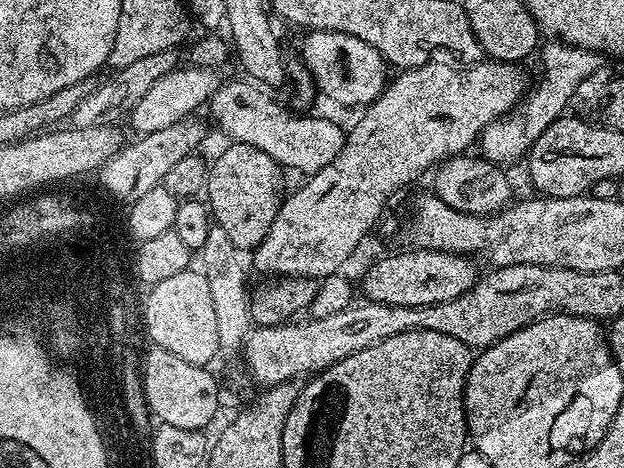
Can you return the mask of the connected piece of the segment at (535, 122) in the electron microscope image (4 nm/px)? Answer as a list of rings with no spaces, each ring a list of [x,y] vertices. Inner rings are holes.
[[[555,39],[549,40],[547,44],[538,53],[538,58],[540,57],[541,63],[544,64],[544,74],[541,75],[540,82],[523,96],[511,116],[490,123],[481,133],[478,149],[484,160],[493,163],[516,161],[519,157],[521,160],[531,149],[532,144],[542,135],[542,131],[546,131],[546,127],[550,127],[550,123],[565,116],[578,83],[582,83],[582,79],[586,79],[586,75],[598,71],[601,67],[601,54],[566,45]]]

